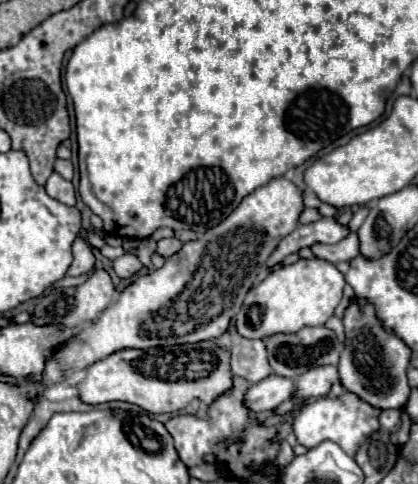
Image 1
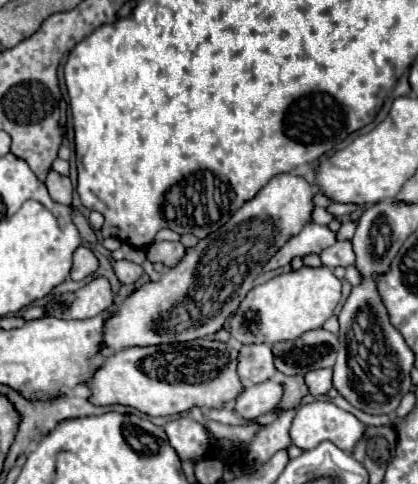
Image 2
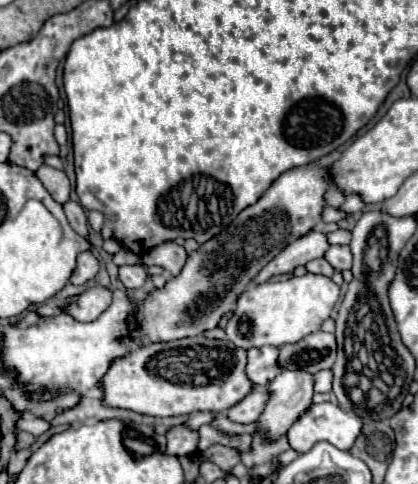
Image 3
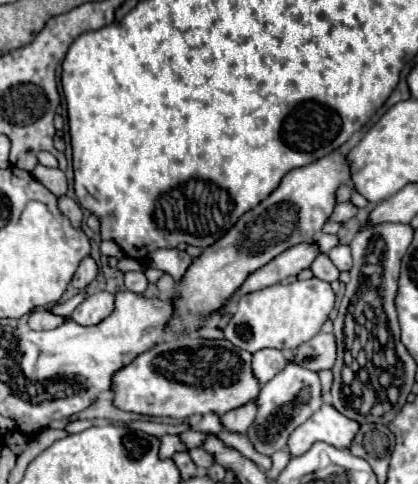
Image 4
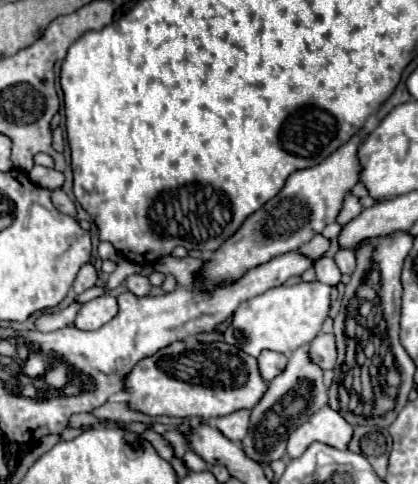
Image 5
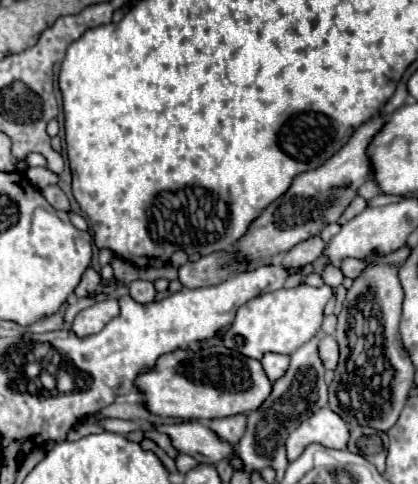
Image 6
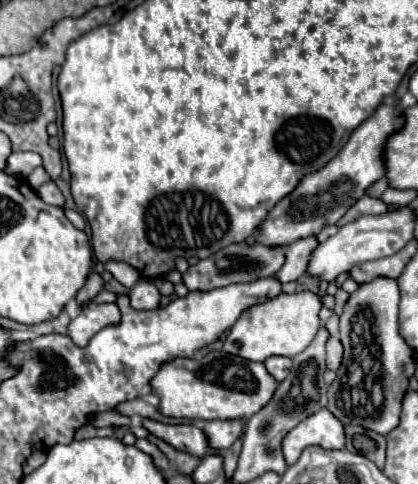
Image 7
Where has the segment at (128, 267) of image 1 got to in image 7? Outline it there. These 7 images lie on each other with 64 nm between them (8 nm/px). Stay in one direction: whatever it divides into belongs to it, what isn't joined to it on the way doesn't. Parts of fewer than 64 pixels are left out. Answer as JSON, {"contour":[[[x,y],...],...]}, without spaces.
{"contour":[[[136,282],[132,288],[130,288],[130,302],[134,308],[138,310],[152,310],[156,306],[160,306],[160,292],[156,288],[156,284],[152,282]]]}

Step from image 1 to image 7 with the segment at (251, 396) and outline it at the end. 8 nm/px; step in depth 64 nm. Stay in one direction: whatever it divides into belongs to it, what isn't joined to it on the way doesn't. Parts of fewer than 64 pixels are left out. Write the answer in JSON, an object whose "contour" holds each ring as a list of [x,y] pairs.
{"contour":[[[210,420],[204,424],[204,432],[214,448],[230,448],[244,430],[242,420]]]}

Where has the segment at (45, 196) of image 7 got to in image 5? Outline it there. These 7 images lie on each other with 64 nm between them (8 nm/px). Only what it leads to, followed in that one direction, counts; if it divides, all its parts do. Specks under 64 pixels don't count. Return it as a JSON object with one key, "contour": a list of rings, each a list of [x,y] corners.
{"contour":[[[54,190],[52,192],[52,204],[66,216],[76,216],[76,206],[74,202],[62,192],[62,190]]]}

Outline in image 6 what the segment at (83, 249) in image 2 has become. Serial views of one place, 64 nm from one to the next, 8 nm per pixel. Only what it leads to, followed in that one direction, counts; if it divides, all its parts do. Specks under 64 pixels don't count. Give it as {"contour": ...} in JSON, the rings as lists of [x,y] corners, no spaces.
{"contour":[[[86,268],[80,284],[78,284],[76,290],[74,290],[74,294],[76,294],[78,298],[84,298],[84,296],[88,296],[90,292],[94,292],[98,286],[100,286],[100,274],[98,274],[94,268]]]}

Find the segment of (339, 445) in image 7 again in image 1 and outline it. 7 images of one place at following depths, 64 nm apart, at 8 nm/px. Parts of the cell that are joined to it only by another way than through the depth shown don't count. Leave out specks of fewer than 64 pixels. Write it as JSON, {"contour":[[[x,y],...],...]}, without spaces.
{"contour":[[[344,392],[342,396],[324,396],[304,406],[302,412],[294,418],[292,428],[296,440],[306,448],[314,448],[320,442],[330,440],[336,442],[348,456],[354,456],[360,444],[364,444],[364,440],[368,440],[372,432],[380,430],[378,416],[380,408],[368,408],[368,404],[364,404],[364,400],[360,400],[356,394]]]}

